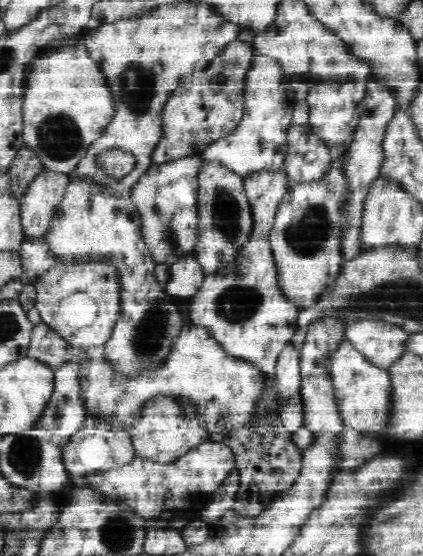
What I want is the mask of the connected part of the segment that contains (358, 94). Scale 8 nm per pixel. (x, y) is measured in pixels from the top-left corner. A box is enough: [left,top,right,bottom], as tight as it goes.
[306,81,367,149]

